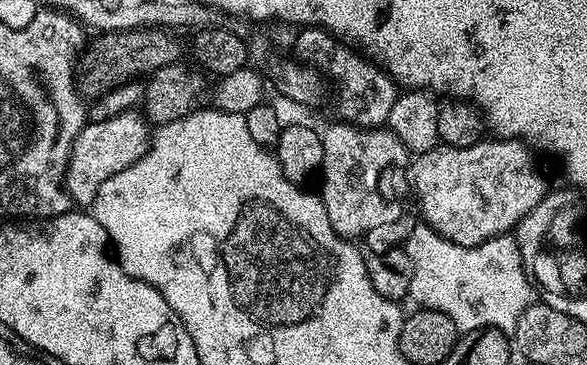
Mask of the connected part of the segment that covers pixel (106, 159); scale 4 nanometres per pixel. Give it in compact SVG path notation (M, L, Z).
M137 110L120 112L118 116L97 118L94 124L93 121L86 123L85 127L79 130L69 151L64 185L70 201L77 206L92 205L99 186L103 186L107 178L119 174L119 170L127 170L127 166L139 162L150 143L150 121Z

